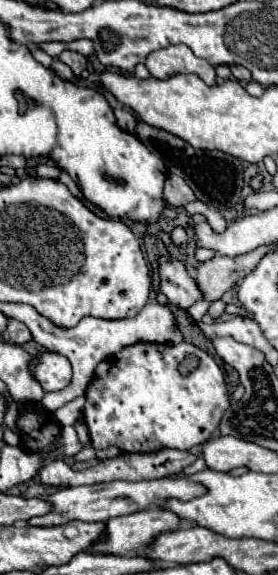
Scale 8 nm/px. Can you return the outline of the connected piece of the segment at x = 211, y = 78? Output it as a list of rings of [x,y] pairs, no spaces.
[[[176,44],[176,46],[154,50],[150,52],[150,56],[146,56],[144,64],[154,78],[168,78],[178,72],[192,72],[192,74],[198,74],[208,86],[216,84],[214,66],[194,56],[194,52],[186,44]]]

